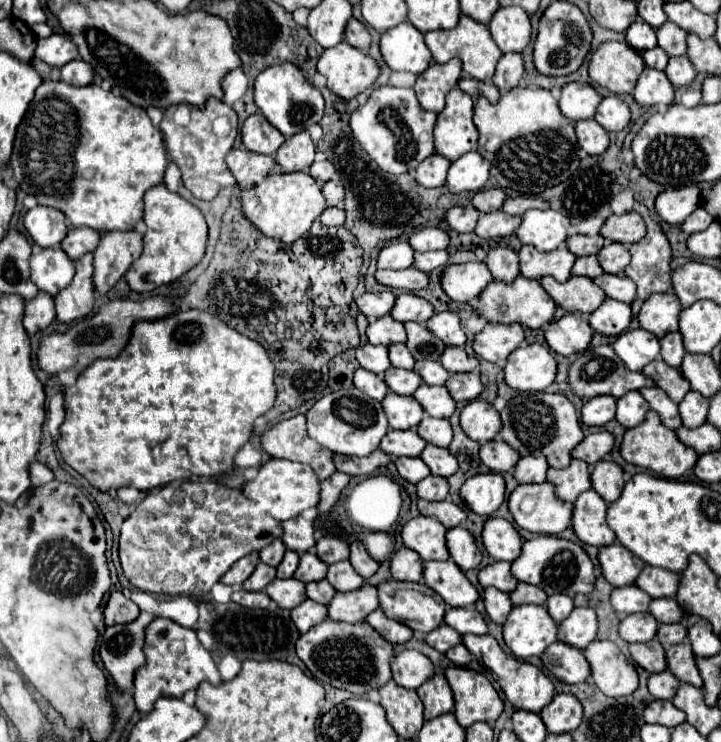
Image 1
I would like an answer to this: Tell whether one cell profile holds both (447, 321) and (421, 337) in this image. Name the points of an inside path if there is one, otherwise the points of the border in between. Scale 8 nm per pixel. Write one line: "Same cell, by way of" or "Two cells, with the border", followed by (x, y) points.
Two cells, with the border (426, 324), (426, 327), (432, 333), (434, 333), (436, 337), (439, 337), (444, 342), (444, 345), (447, 346)

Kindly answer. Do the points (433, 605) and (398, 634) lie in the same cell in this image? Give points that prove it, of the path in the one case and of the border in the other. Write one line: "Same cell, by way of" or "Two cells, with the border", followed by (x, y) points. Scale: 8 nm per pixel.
Two cells, with the border (379, 608), (390, 619), (395, 619), (413, 629), (415, 634)

